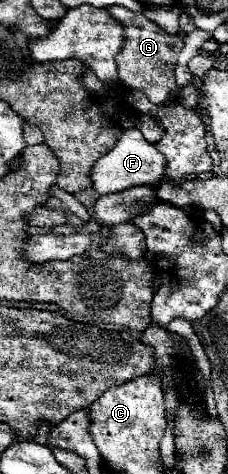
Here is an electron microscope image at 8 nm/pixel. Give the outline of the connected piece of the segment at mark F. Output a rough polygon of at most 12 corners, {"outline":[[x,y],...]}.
{"outline":[[137,128],[121,134],[91,170],[113,194],[165,178],[165,156]]}

